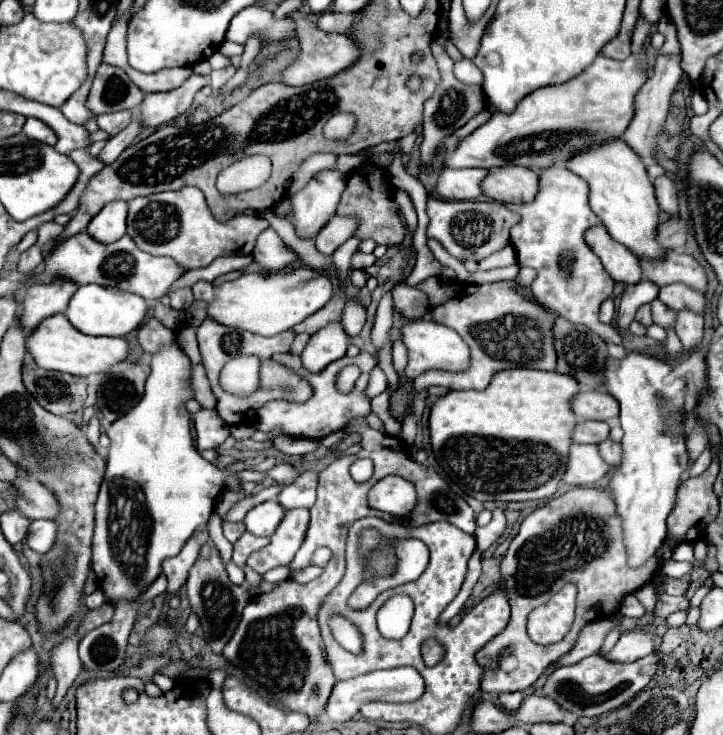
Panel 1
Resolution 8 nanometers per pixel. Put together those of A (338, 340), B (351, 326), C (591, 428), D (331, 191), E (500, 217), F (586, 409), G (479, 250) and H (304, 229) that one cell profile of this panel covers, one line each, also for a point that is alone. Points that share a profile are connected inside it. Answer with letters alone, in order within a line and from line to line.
A
B
C
D H
E G
F

